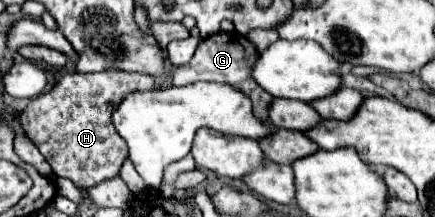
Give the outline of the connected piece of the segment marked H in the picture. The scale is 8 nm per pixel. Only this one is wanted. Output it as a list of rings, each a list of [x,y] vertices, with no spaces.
[[[102,70],[94,74],[64,74],[62,80],[46,94],[34,98],[20,114],[26,136],[48,160],[56,176],[72,180],[78,188],[94,186],[106,178],[118,176],[122,160],[128,156],[126,142],[114,130],[110,114],[116,104],[134,90],[154,88],[148,74],[126,70]]]

